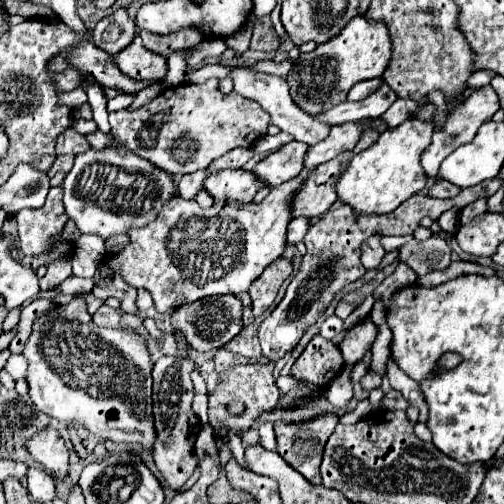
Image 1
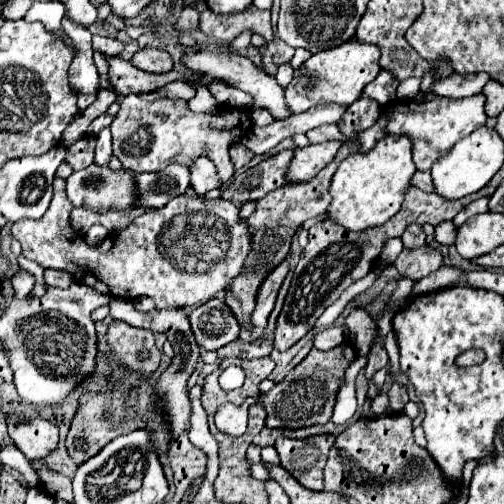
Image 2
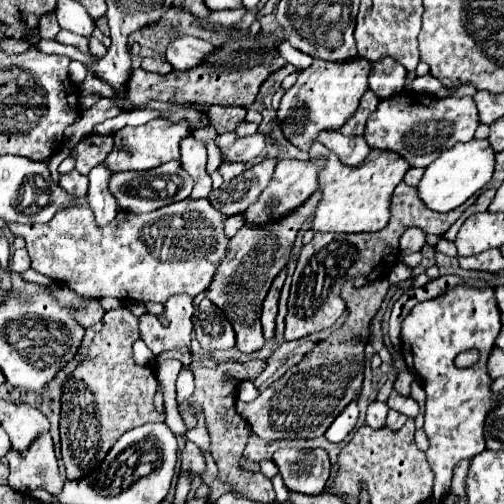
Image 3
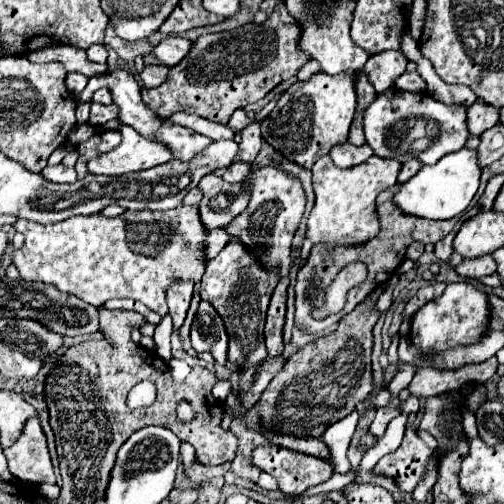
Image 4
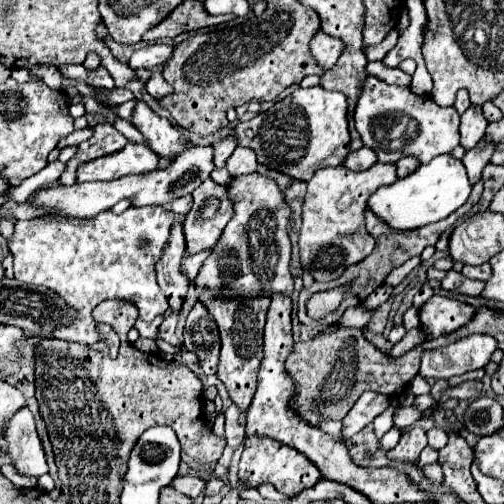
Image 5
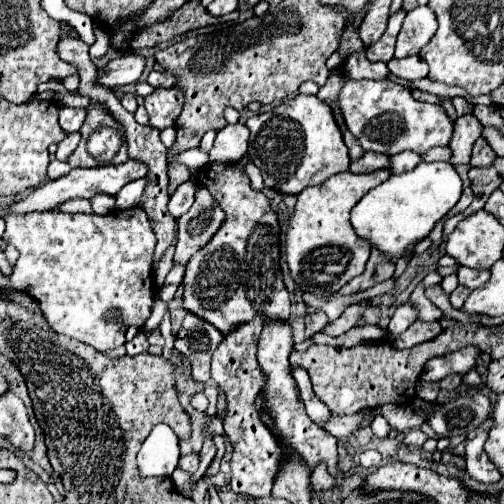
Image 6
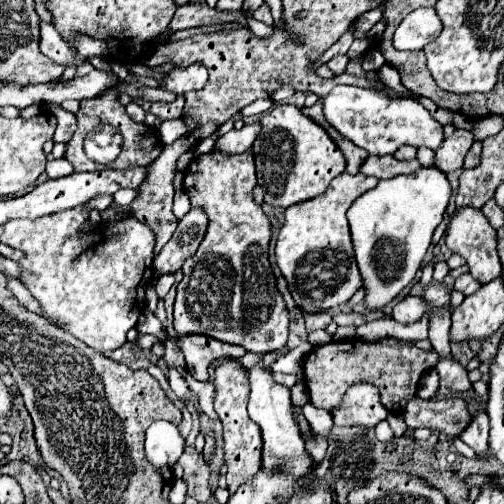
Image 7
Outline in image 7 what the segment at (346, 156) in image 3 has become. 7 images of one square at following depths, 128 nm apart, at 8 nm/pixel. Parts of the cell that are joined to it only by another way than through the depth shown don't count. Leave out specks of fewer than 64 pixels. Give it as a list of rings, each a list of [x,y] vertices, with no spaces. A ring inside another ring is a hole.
[[[368,156],[368,160],[362,164],[360,172],[382,180],[382,178],[398,176],[398,174],[414,174],[420,168],[422,168],[422,164],[416,158],[408,160],[408,162],[398,162],[394,156]]]

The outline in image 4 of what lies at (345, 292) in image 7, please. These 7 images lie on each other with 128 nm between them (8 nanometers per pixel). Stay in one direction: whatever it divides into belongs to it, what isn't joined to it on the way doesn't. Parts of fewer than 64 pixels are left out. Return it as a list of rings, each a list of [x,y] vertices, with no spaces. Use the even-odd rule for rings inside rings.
[[[322,156],[312,168],[312,186],[316,194],[316,204],[308,216],[306,238],[316,244],[326,246],[360,246],[372,240],[380,226],[376,218],[376,196],[396,184],[400,172],[398,160],[384,160],[378,156],[368,158],[368,162],[342,170],[334,166],[330,156]]]

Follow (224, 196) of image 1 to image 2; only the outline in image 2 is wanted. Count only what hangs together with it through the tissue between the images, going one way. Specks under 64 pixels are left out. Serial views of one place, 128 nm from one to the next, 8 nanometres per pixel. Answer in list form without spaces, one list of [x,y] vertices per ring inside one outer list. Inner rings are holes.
[[[200,156],[200,158],[196,158],[196,160],[190,164],[190,176],[192,176],[192,188],[194,188],[196,194],[200,194],[200,196],[204,196],[206,192],[222,186],[222,184],[218,182],[216,168],[214,168],[212,160],[206,158],[206,156]]]

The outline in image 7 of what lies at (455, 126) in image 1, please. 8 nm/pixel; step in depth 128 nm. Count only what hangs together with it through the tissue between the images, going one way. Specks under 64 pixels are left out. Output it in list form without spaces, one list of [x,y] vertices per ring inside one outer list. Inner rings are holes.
[[[336,86],[332,92],[324,98],[324,116],[332,128],[336,128],[344,138],[352,140],[356,146],[364,148],[368,154],[392,154],[396,148],[410,144],[410,146],[426,146],[436,150],[442,144],[442,126],[430,116],[430,112],[416,100],[412,98],[388,98],[384,92],[378,90],[366,90],[358,86]]]

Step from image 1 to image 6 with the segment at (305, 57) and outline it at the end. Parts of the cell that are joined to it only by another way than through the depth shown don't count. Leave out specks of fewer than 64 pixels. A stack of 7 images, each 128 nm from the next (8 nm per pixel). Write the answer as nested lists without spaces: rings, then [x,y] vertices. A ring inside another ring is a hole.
[[[298,94],[288,98],[274,110],[248,118],[246,126],[250,128],[248,156],[260,168],[266,188],[282,194],[300,194],[304,188],[318,186],[332,174],[350,168],[340,128],[336,126],[328,104],[316,96]]]

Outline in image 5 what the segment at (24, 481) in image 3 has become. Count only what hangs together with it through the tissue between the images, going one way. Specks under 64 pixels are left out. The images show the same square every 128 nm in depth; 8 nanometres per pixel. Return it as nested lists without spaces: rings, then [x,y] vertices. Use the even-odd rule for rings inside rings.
[[[28,406],[20,408],[4,426],[4,440],[8,442],[8,454],[20,474],[42,476],[48,472],[42,442],[36,434],[34,418]]]

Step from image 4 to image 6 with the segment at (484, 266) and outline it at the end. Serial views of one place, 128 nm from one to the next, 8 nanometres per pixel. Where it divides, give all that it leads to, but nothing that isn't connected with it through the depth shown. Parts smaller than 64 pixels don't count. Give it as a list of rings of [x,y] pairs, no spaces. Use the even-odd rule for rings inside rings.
[[[460,266],[458,270],[458,282],[460,286],[466,286],[468,290],[476,290],[490,278],[490,270],[472,270],[466,266]]]

